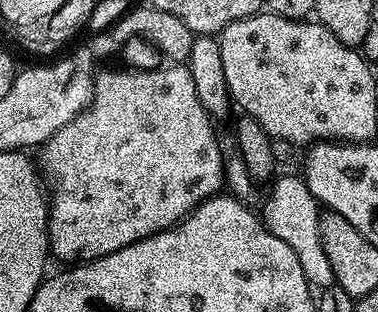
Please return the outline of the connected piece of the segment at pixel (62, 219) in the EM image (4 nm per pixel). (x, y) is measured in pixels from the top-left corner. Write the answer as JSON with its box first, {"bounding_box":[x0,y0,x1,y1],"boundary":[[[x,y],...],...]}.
{"bounding_box":[40,64,226,264],"boundary":[[[166,64],[163,70],[118,70],[115,74],[99,73],[94,80],[94,98],[89,106],[82,110],[60,132],[56,132],[40,147],[42,162],[40,174],[48,187],[48,205],[50,207],[50,252],[62,264],[81,264],[95,262],[97,258],[108,256],[112,252],[120,252],[120,248],[128,248],[128,244],[136,244],[136,240],[144,240],[161,230],[187,218],[201,202],[215,197],[218,189],[223,189],[226,177],[226,162],[222,158],[222,146],[218,143],[218,134],[214,131],[211,115],[206,113],[200,104],[200,96],[196,96],[196,87],[192,76],[185,65]]]}

